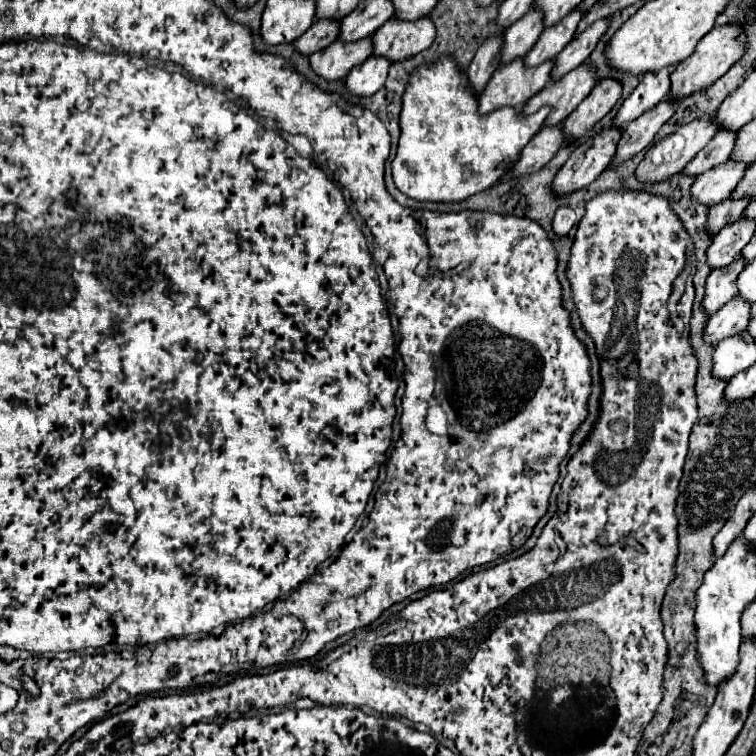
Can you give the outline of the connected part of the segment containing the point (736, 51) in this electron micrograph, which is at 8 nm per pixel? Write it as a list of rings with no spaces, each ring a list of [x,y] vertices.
[[[723,24],[723,26],[715,26],[707,36],[703,36],[701,42],[697,44],[695,52],[675,66],[675,70],[671,74],[669,98],[679,100],[687,94],[693,94],[695,90],[703,90],[703,86],[709,86],[711,82],[719,80],[721,74],[725,74],[745,54],[747,44],[739,40],[741,34],[743,34],[741,24]]]

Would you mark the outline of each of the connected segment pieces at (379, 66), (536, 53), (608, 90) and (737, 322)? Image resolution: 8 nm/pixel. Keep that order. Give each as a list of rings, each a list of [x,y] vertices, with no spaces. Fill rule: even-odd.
[[[369,56],[363,64],[355,66],[347,74],[347,90],[351,94],[361,96],[361,98],[373,96],[385,84],[385,78],[387,78],[391,64],[393,62],[389,58]]]
[[[573,10],[571,14],[567,14],[561,22],[545,28],[537,40],[537,44],[529,50],[529,54],[525,56],[525,64],[527,66],[537,66],[545,60],[555,58],[575,36],[577,24],[583,18],[581,10]]]
[[[607,78],[607,80],[597,82],[591,94],[577,106],[577,110],[565,118],[563,130],[571,138],[581,138],[617,104],[619,98],[621,98],[619,80]]]
[[[741,296],[731,298],[721,310],[717,310],[705,328],[705,340],[711,344],[717,344],[721,338],[727,338],[731,334],[737,334],[739,330],[745,330],[749,324],[749,310],[751,304],[743,300]]]

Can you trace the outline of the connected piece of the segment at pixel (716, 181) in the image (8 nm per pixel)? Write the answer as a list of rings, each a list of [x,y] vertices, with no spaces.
[[[727,160],[725,164],[699,174],[693,184],[693,198],[697,202],[709,202],[709,206],[723,202],[723,198],[729,198],[735,186],[743,180],[747,168],[747,162]]]

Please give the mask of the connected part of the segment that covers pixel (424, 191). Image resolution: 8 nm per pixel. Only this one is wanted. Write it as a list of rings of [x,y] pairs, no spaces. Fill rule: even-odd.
[[[445,54],[441,58],[437,58],[433,66],[419,64],[419,68],[411,72],[409,84],[403,92],[403,110],[399,116],[401,138],[399,138],[399,146],[397,146],[397,156],[391,162],[395,186],[405,196],[423,202],[459,202],[477,192],[489,190],[515,166],[515,162],[521,156],[523,146],[541,130],[541,126],[551,110],[549,106],[543,106],[535,114],[527,116],[513,106],[503,106],[503,108],[497,108],[483,116],[483,114],[479,114],[477,106],[479,106],[477,92],[469,84],[467,74],[459,70],[457,60],[451,54],[447,54],[447,58],[445,58]],[[463,164],[471,164],[471,168],[475,170],[475,176],[467,182],[461,180]]]

